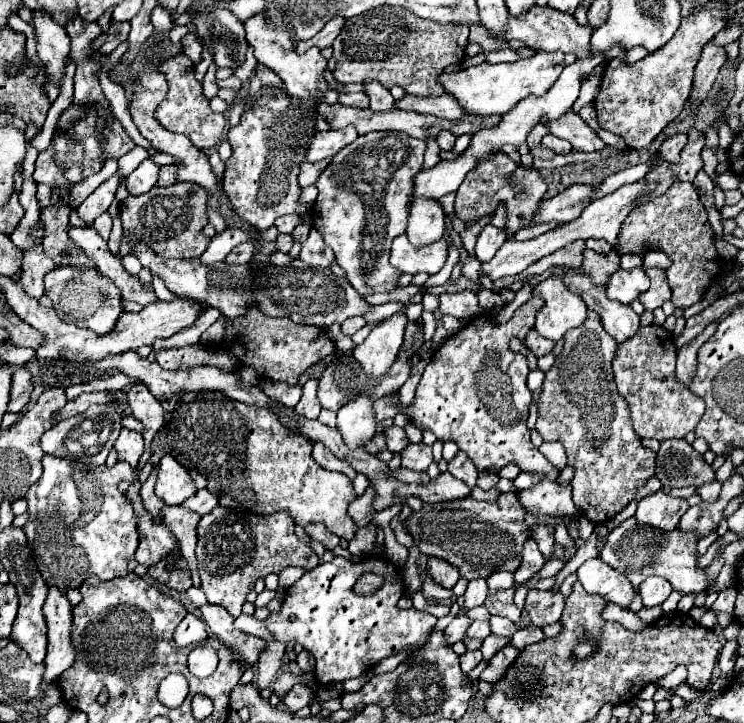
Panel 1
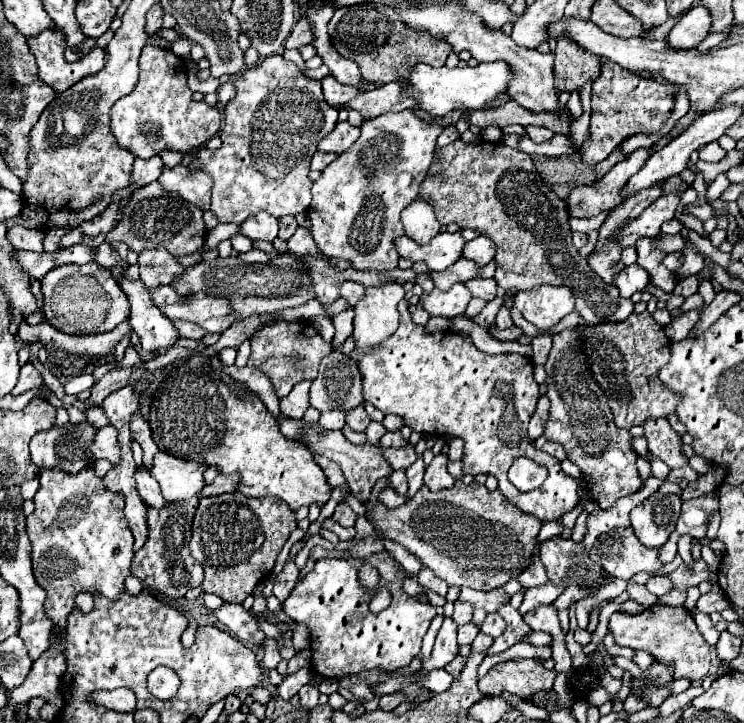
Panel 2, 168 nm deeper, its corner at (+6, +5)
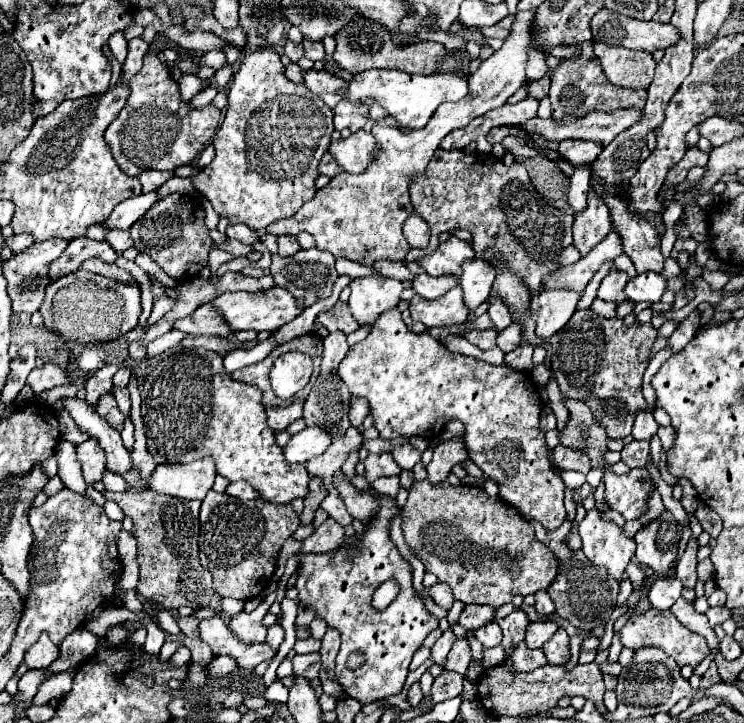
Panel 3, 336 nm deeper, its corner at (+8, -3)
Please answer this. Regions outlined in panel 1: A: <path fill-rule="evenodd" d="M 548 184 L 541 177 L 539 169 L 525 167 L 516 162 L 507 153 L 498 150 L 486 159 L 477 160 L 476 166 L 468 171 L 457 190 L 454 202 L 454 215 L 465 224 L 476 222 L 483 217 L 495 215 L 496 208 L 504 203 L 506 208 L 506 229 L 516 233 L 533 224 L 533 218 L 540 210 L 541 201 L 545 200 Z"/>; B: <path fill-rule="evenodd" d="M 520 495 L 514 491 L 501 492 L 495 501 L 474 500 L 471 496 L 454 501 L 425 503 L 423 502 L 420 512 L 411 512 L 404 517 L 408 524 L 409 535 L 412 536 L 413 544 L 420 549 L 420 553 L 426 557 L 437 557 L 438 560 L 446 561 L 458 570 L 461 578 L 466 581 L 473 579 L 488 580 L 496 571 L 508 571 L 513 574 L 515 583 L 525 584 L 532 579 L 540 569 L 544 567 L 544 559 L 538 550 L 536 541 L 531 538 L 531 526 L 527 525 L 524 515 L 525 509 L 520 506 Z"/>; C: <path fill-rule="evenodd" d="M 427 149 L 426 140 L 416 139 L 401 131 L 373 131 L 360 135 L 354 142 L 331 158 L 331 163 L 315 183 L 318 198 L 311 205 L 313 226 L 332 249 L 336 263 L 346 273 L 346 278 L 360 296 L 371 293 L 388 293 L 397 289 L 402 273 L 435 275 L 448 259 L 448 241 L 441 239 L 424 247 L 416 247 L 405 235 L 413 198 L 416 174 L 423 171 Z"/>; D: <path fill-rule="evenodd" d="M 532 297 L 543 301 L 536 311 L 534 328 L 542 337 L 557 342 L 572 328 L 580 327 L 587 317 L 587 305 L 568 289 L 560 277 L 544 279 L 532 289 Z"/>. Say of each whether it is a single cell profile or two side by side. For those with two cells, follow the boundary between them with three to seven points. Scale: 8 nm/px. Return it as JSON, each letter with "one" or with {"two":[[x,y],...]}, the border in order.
{"A":"one","B":{"two":[[531,538],[522,545],[521,561],[512,573]]},"C":{"two":[[404,234],[400,234],[392,241],[388,257],[389,261],[401,273]]},"D":"one"}

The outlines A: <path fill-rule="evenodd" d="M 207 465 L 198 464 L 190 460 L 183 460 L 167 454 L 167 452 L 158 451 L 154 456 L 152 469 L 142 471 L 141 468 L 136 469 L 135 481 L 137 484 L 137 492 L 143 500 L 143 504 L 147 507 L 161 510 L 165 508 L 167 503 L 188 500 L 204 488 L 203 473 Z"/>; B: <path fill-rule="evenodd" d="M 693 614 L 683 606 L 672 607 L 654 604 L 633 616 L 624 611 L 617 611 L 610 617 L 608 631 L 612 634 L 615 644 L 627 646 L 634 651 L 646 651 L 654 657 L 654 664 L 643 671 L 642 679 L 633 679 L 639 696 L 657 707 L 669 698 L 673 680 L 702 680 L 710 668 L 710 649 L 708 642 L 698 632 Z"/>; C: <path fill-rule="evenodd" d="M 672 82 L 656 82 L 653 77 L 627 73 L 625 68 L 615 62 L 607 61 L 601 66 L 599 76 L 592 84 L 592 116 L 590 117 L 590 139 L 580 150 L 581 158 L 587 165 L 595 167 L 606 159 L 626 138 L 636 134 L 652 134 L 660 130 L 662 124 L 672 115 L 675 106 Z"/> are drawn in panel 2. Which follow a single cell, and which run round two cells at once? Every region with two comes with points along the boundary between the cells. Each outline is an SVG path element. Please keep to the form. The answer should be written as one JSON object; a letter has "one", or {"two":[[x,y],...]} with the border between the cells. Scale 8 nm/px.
{"A":{"two":[[149,471],[148,473],[160,488],[161,496],[167,502]]},"B":{"two":[[655,661],[663,663],[670,670],[670,675],[673,679]]},"C":"one"}

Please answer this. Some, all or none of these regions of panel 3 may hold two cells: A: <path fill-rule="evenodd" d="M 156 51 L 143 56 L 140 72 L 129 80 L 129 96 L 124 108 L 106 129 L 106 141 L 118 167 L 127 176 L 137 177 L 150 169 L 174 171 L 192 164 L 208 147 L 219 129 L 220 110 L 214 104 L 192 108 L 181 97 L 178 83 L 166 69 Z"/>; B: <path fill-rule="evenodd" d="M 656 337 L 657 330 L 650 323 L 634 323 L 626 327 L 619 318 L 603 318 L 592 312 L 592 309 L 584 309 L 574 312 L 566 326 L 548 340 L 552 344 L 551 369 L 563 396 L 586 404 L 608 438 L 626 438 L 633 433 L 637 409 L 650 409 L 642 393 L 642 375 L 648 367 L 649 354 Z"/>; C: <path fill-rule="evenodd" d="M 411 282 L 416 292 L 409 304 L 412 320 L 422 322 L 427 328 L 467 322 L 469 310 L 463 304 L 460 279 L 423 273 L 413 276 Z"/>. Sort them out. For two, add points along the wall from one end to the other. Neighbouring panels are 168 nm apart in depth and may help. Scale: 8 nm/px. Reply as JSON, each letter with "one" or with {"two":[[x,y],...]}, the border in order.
{"A":"one","B":"one","C":{"two":[[458,285],[433,299],[427,299],[418,293],[416,294]]}}

